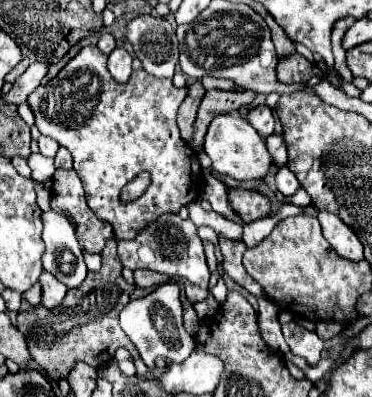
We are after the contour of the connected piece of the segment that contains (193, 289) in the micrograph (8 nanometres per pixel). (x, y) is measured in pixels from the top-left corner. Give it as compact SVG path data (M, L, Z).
M185 281L185 295L191 303L197 303L197 301L203 301L209 297L209 291L207 289L201 289L199 285L191 285Z

